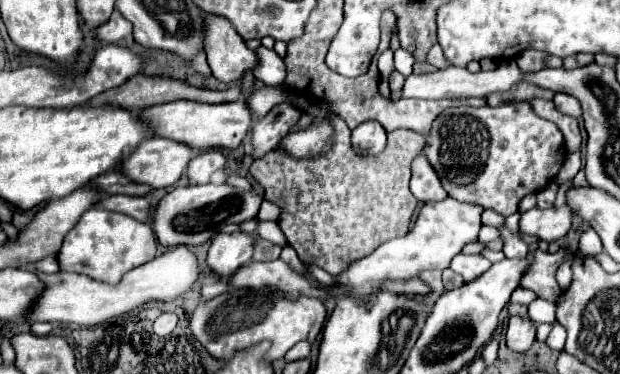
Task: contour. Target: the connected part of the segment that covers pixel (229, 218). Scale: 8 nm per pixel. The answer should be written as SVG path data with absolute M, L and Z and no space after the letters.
M203 184L203 186L185 186L185 188L173 188L167 192L153 214L153 232L157 234L157 240L165 248L175 246L199 246L211 240L221 226L225 224L241 224L257 216L259 204L263 196L259 190L241 192L229 184Z

